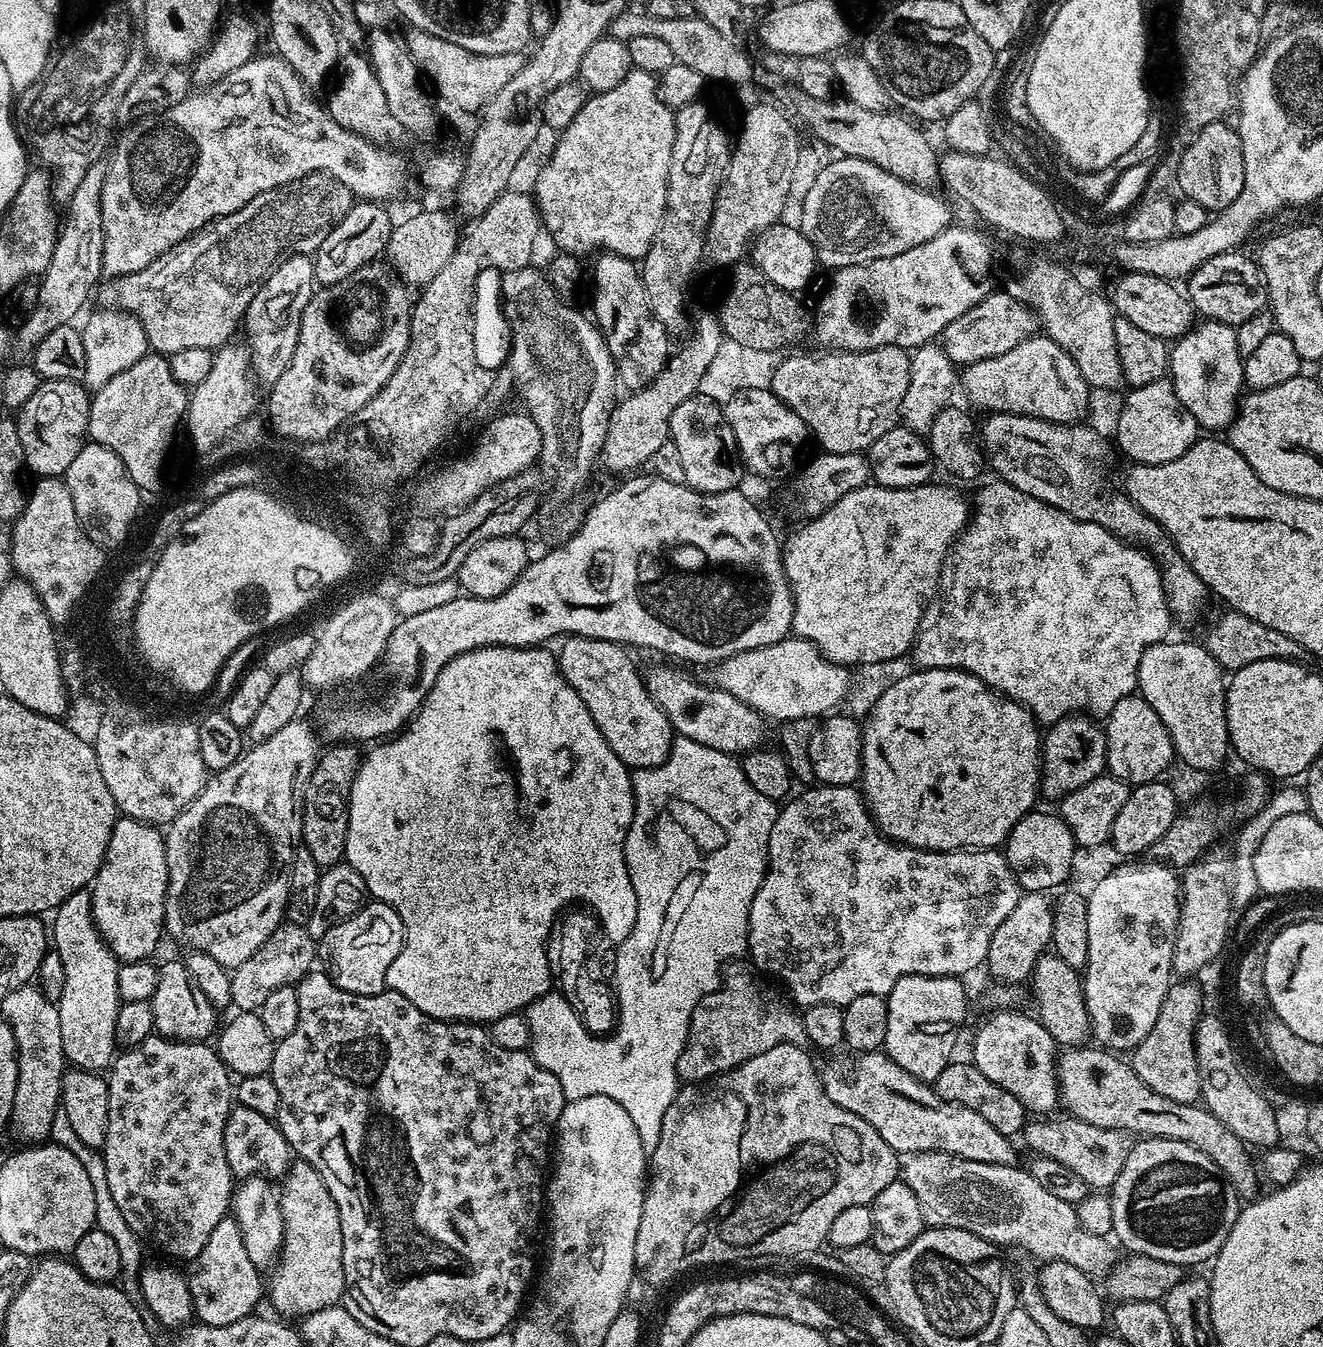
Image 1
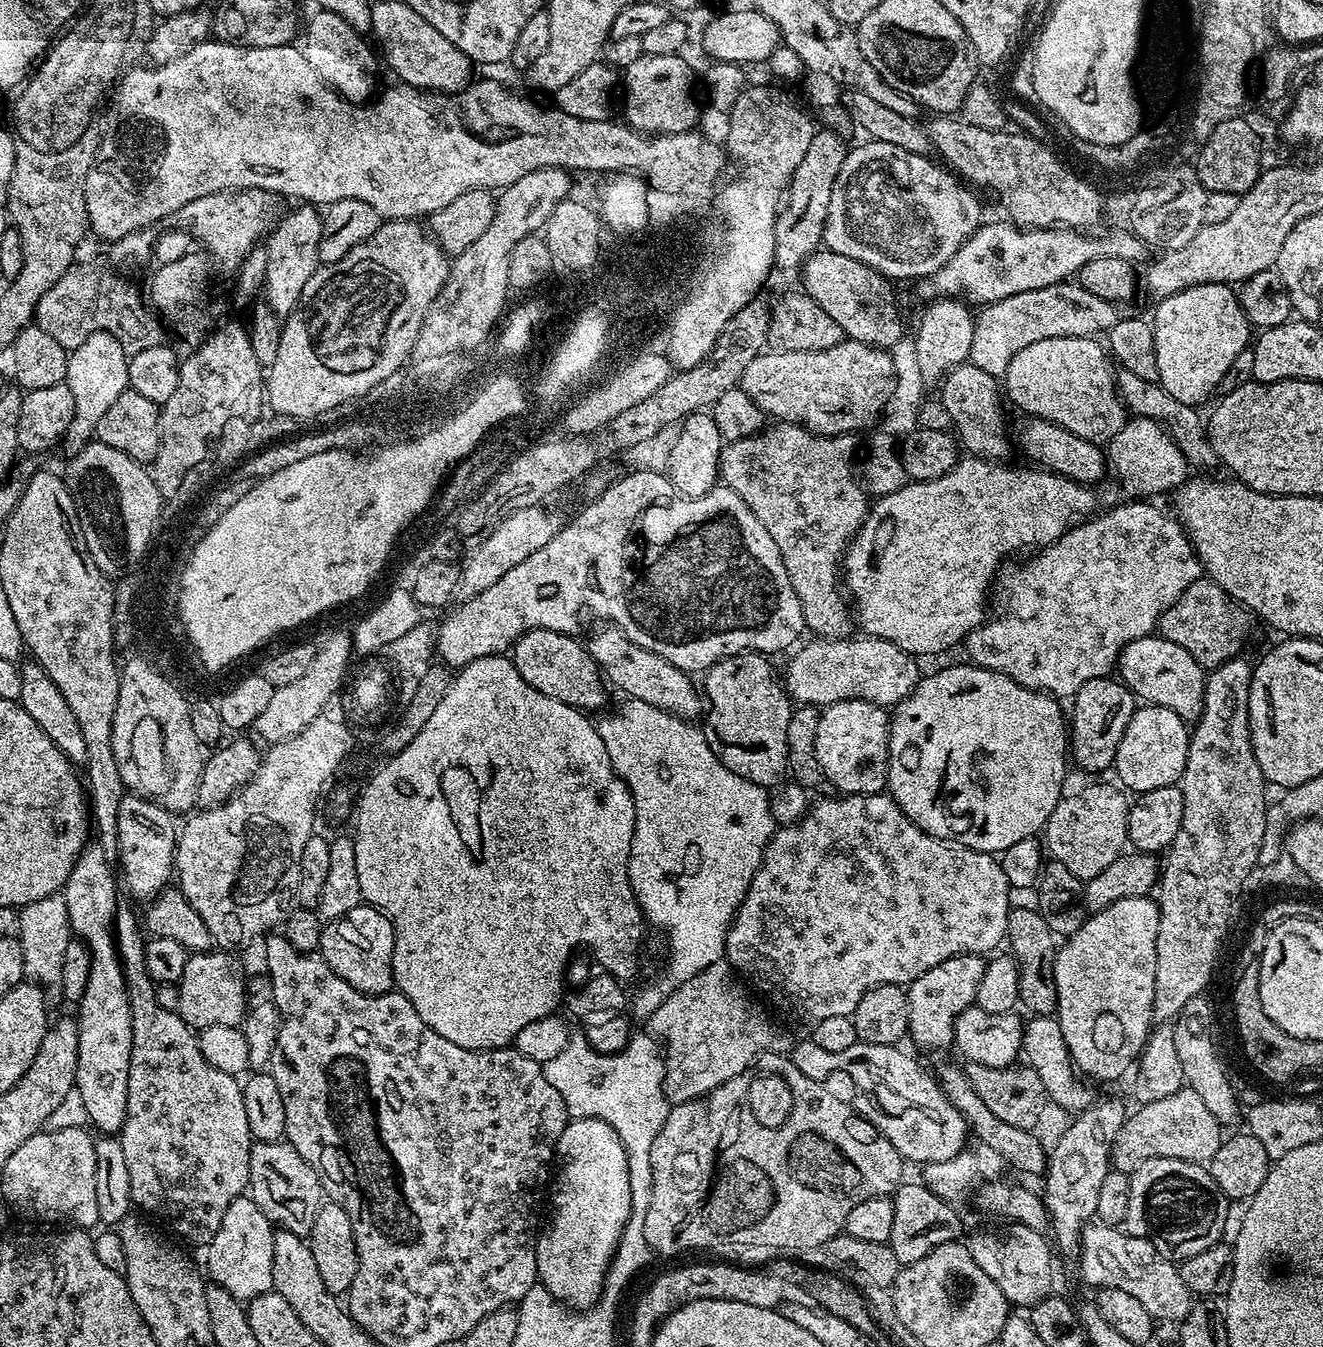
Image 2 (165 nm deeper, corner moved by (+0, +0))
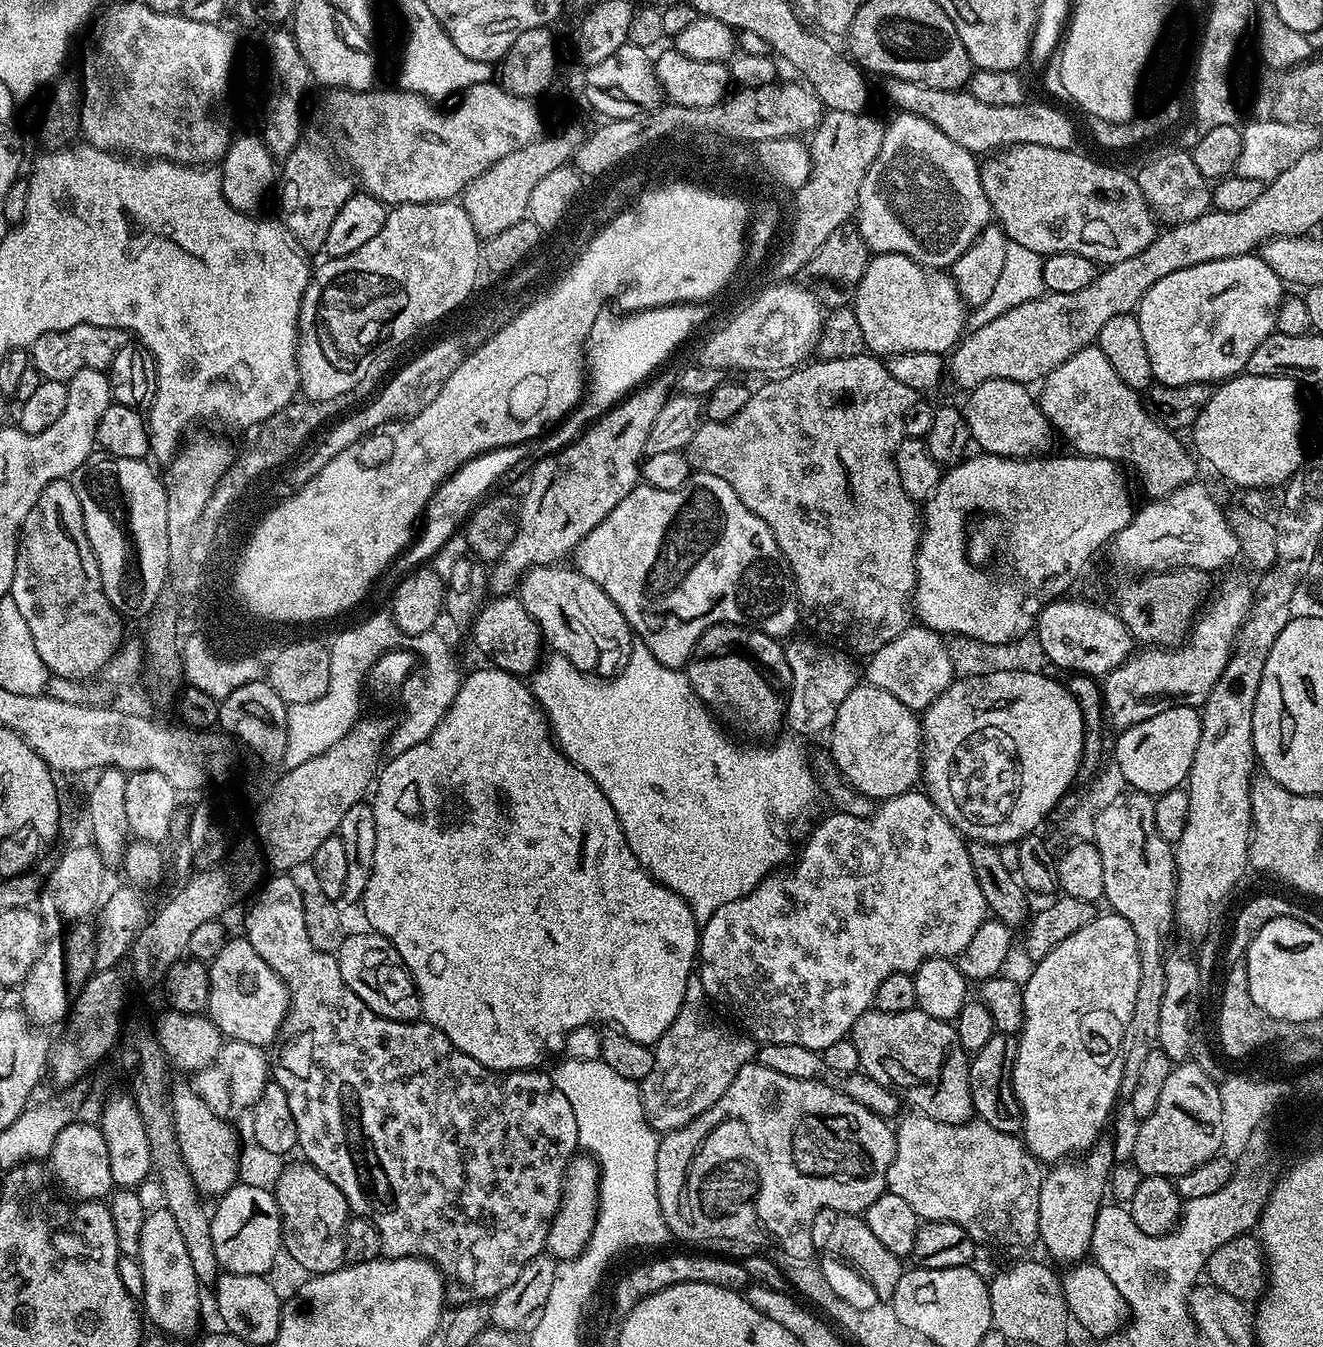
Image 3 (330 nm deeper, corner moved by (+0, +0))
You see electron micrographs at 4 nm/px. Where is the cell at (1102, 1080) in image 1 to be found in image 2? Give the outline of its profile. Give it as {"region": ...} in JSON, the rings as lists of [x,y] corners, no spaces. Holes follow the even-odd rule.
{"region":[[[1055,1015],[1032,1016],[1025,1023],[1022,1056],[1028,1059],[1025,1060],[1027,1067],[1033,1068],[1038,1078],[1042,1078],[1044,1095],[1051,1103],[1053,1100],[1058,1107],[1065,1108],[1071,1114],[1079,1114],[1097,1102],[1098,1095],[1091,1088],[1093,1085],[1078,1071],[1070,1050],[1064,1044],[1062,1026]]]}

